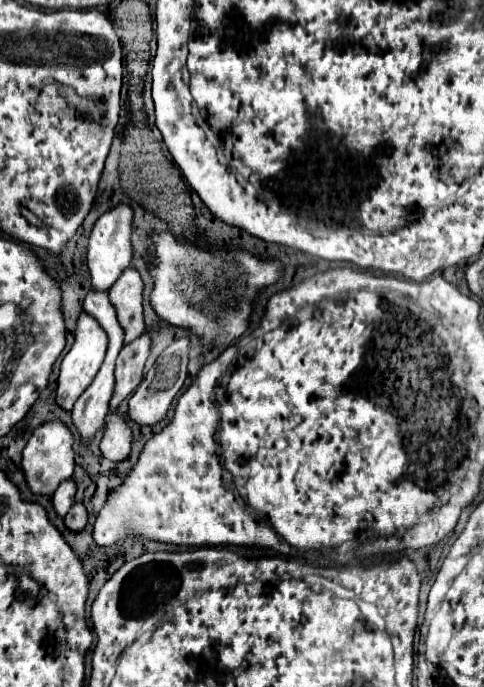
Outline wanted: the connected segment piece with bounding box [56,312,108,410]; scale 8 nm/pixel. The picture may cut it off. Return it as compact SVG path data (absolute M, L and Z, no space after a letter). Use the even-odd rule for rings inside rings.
M82 312L78 318L74 338L76 338L74 346L64 356L64 360L60 364L60 376L58 376L56 402L66 410L70 410L74 406L74 402L80 398L80 394L92 384L96 372L100 370L100 364L104 362L104 352L108 350L108 338L106 338L104 328L100 328L100 324L96 324L96 320L92 320L92 316L86 316L86 312Z

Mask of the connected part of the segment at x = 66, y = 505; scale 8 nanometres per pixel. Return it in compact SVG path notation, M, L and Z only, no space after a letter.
M74 478L64 480L64 484L60 484L60 488L52 496L52 504L54 504L56 514L66 516L66 512L74 504L74 494L76 494L76 482L74 482Z

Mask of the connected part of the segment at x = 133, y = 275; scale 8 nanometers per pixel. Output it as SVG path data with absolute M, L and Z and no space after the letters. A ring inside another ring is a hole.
M128 266L122 272L120 280L116 280L116 284L110 288L110 302L114 304L118 320L126 332L126 344L144 332L142 294L144 294L144 280L132 266Z

